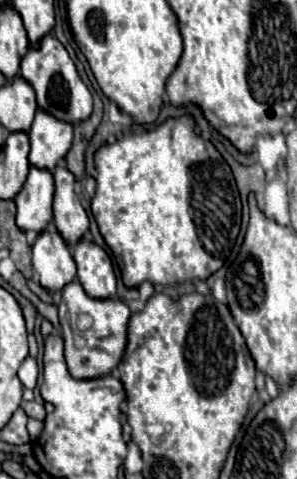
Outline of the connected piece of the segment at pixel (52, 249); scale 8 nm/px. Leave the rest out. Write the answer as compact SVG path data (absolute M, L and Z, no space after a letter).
M51 224L37 234L33 244L33 270L39 274L39 282L49 290L61 290L77 274L69 246L57 228Z

